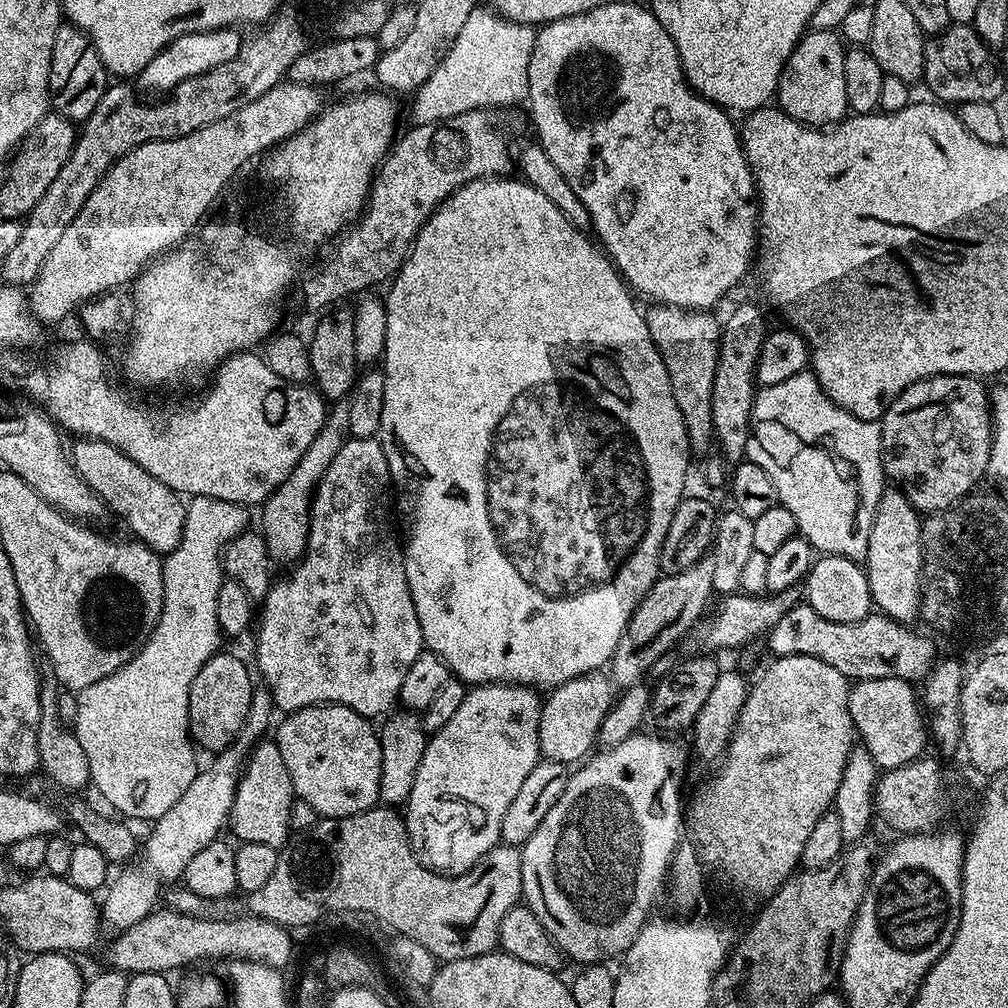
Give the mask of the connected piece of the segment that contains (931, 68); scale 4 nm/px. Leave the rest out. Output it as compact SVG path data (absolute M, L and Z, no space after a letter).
M951 23L947 32L941 32L925 43L922 84L945 106L999 101L1004 92L1004 72L996 56L997 53L989 48L971 24Z

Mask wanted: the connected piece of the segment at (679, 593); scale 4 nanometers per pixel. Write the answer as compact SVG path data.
M705 556L686 570L676 575L663 575L652 584L627 623L608 663L609 675L617 689L628 689L639 683L650 666L699 623L709 598L714 594L713 580L714 564L711 557Z

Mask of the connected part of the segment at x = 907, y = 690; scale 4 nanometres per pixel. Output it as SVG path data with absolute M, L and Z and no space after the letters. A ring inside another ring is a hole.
M870 678L857 680L848 689L848 709L855 735L862 747L870 750L877 769L897 768L925 755L924 743L927 745L930 737L912 688L902 678Z

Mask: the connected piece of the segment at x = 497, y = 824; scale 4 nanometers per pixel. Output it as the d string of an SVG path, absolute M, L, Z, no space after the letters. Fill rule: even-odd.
M497 682L495 684L472 686L468 688L466 698L462 698L462 707L450 717L450 722L446 722L446 726L442 726L442 730L433 732L428 736L428 745L422 754L422 766L418 766L418 774L414 778L414 790L410 790L410 798L402 812L404 824L408 828L408 843L416 851L416 857L427 868L433 868L435 872L439 872L445 876L461 876L462 873L470 871L490 849L495 848L497 844L501 843L502 817L506 814L506 809L510 807L510 802L514 802L514 797L522 787L523 780L529 776L530 770L534 770L534 766L542 758L539 748L541 705L541 693L526 684Z

